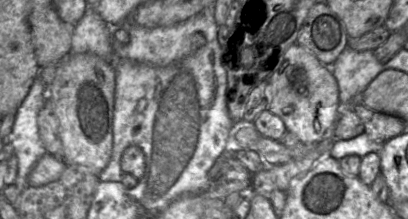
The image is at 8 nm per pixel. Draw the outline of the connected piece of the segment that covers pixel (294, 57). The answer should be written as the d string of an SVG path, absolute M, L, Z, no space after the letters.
M297 43L287 48L267 78L267 101L267 109L283 121L287 131L307 145L322 141L341 113L338 84L331 65L323 65Z

